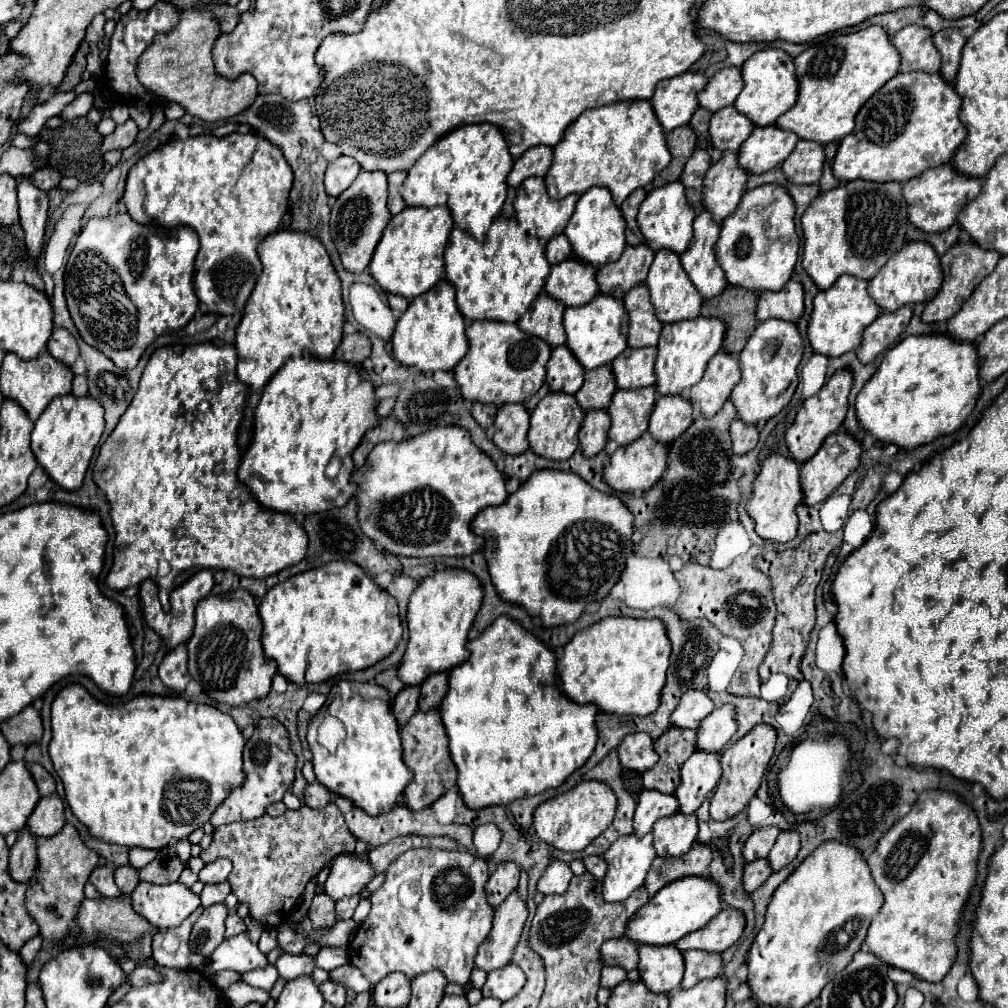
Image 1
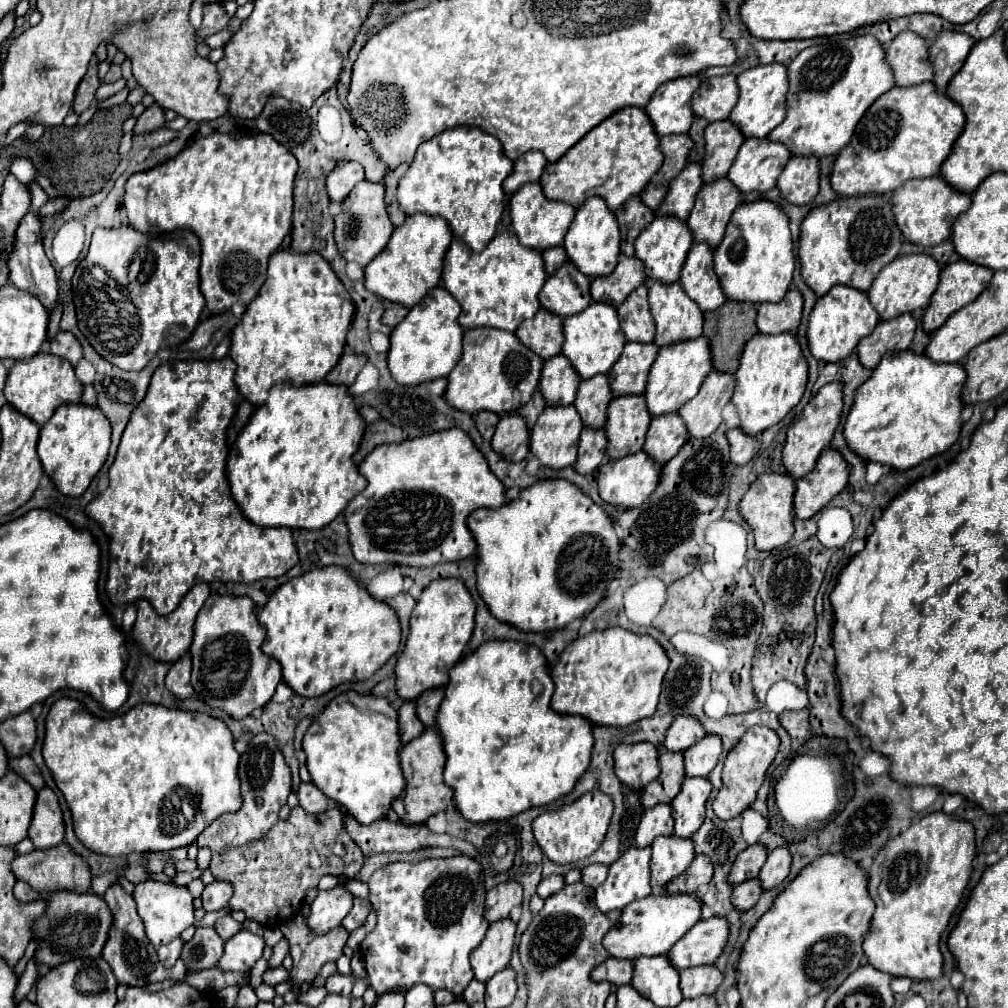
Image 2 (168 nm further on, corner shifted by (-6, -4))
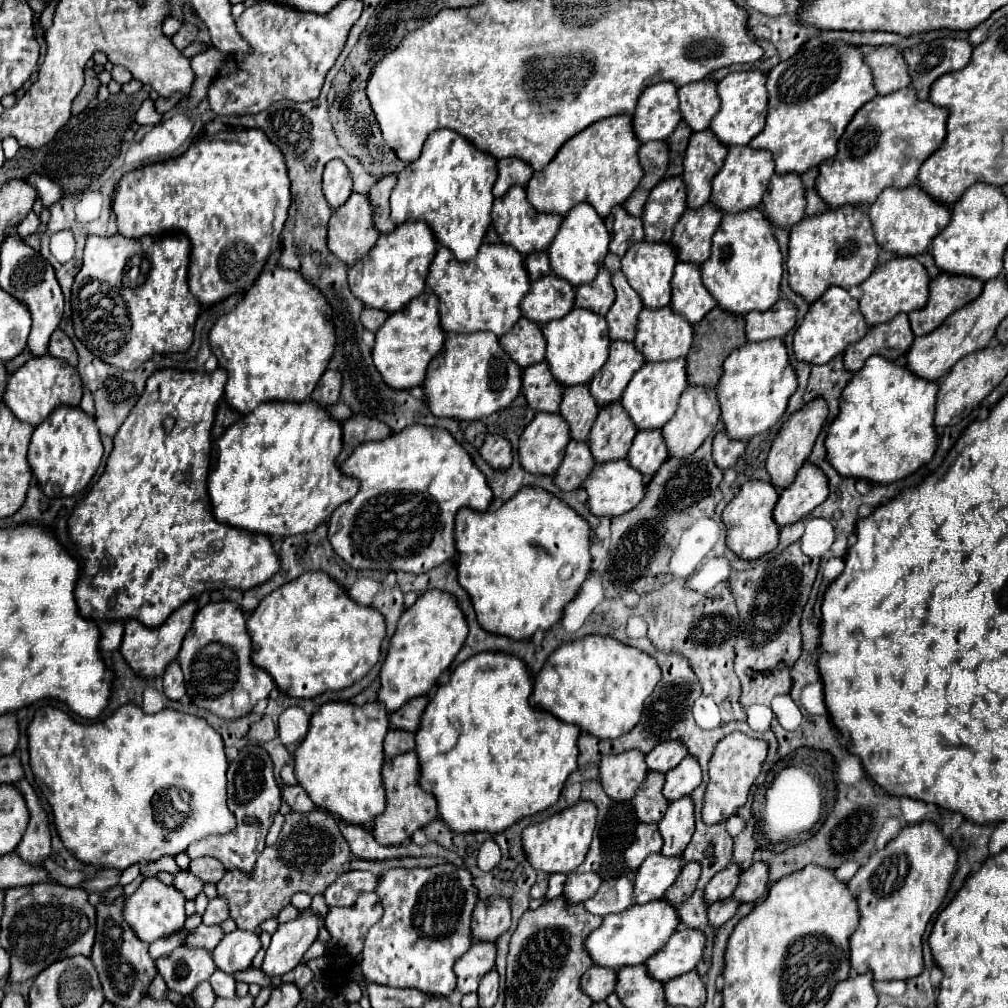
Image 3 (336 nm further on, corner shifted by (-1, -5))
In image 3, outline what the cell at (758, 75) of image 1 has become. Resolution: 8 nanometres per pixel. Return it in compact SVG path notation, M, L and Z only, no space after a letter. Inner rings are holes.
M739 71L729 73L725 79L719 81L719 97L721 97L721 111L711 121L711 131L717 135L721 143L729 145L749 145L749 141L763 131L765 117L767 117L767 73L763 71Z

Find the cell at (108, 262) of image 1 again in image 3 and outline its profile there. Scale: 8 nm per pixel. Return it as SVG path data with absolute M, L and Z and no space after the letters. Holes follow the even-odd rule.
M183 233L141 239L127 239L123 235L87 237L83 267L71 287L73 327L77 339L83 341L83 345L101 361L107 361L109 365L125 371L137 369L155 353L187 351L193 341L193 327L199 313L199 301L191 295L187 285L189 253L191 243Z

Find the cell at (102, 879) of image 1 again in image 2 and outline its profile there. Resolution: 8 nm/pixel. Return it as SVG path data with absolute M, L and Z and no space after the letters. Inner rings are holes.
M114 884L114 886L110 886L106 890L104 900L106 900L106 904L112 910L114 922L110 926L108 942L106 942L106 946L102 950L102 958L112 966L118 984L126 984L126 986L132 986L132 988L140 988L144 984L162 982L162 980L170 978L170 972L164 970L164 966L158 962L156 948L150 946L150 942L146 938L144 924L142 924L142 920L140 920L140 916L136 912L134 898L130 894L126 894L120 884Z

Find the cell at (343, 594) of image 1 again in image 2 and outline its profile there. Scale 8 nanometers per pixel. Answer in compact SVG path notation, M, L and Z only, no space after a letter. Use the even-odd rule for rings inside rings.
M336 566L310 570L282 584L258 614L258 624L266 628L262 652L280 662L282 680L304 698L322 696L342 682L370 678L400 648L400 620L396 612L392 612L388 604L372 600L372 596L368 596L368 592L344 572L344 568Z

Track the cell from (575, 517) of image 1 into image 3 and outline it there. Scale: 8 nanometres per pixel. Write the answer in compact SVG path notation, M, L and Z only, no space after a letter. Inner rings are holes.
M523 487L519 489L519 493L515 497L511 497L509 501L505 501L499 509L495 511L485 511L485 513L479 513L479 511L473 511L473 509L459 509L457 517L455 517L455 543L457 543L457 551L459 551L459 563L457 563L457 573L459 573L459 583L461 587L471 595L471 601L473 601L473 607L475 607L475 613L477 613L477 621L479 625L483 625L483 629L487 629L489 633L495 633L495 635L505 635L509 639L527 639L527 637L533 637L537 631L549 631L555 623L561 621L563 617L563 609L571 603L571 599L575 599L575 595L579 593L583 581L589 577L591 573L591 553L589 553L589 547L591 547L591 533L593 533L593 527L589 525L587 519L583 519L579 513L575 513L575 509L571 509L565 501L561 501L559 497L553 497L549 491L545 489L535 489L535 487Z

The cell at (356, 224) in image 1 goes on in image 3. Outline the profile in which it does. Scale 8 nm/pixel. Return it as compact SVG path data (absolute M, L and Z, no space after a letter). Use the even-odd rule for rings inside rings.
M353 193L329 219L329 251L349 267L371 251L377 237L379 231L373 225L373 209L367 195Z

